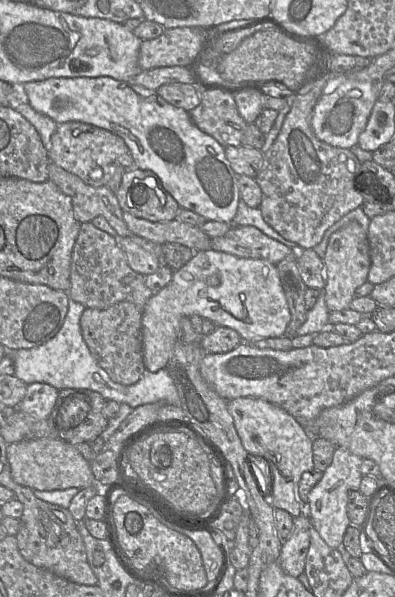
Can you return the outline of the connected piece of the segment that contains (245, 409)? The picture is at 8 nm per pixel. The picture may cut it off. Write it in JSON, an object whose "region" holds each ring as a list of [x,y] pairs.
{"region":[[[240,397],[227,401],[235,429],[244,449],[253,456],[265,458],[261,491],[274,508],[287,511],[293,518],[307,512],[307,504],[299,499],[298,486],[304,472],[314,469],[313,438],[299,422],[281,407],[266,400]]]}

